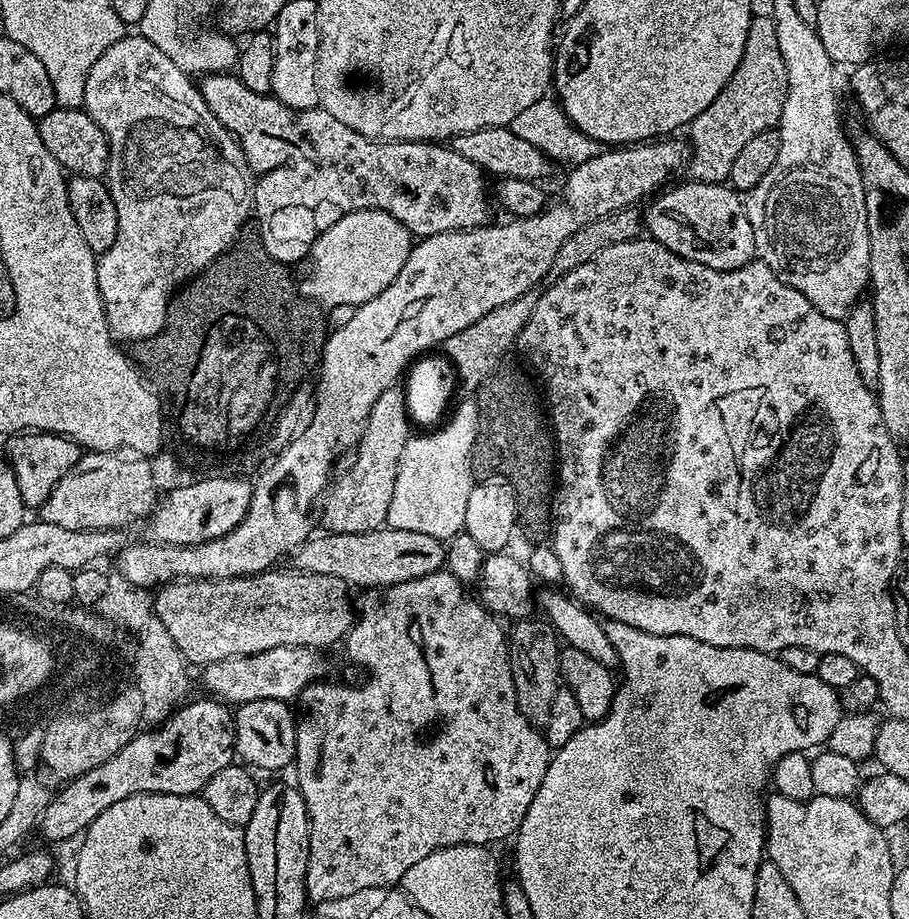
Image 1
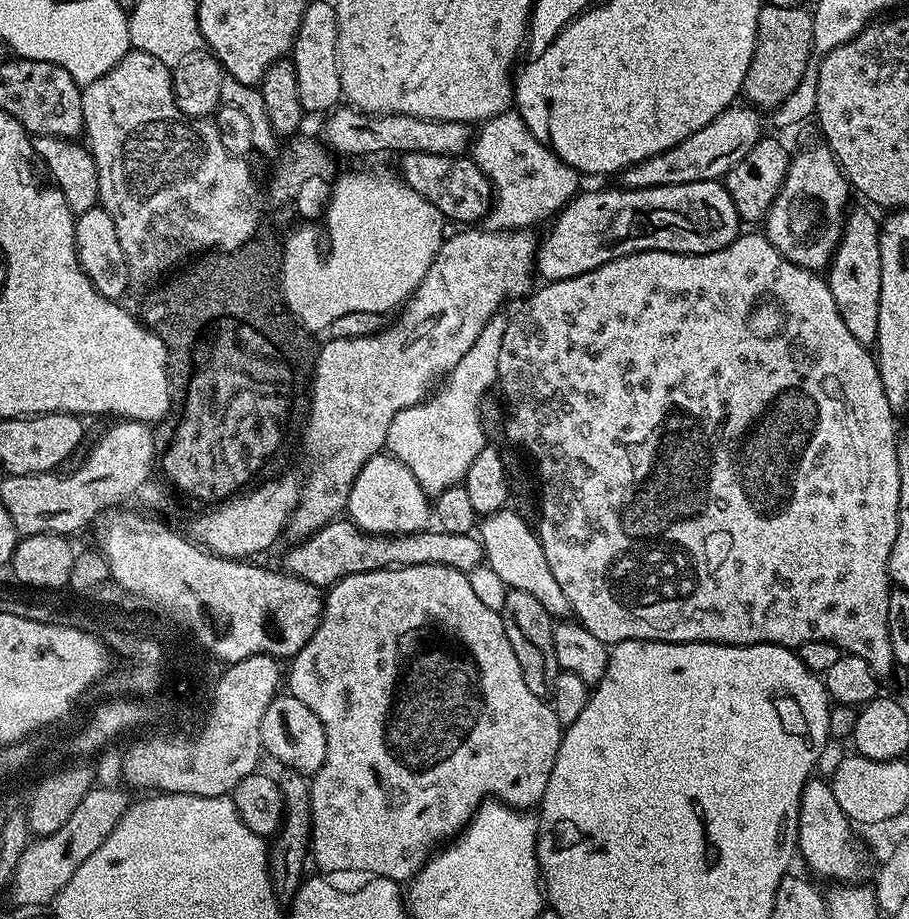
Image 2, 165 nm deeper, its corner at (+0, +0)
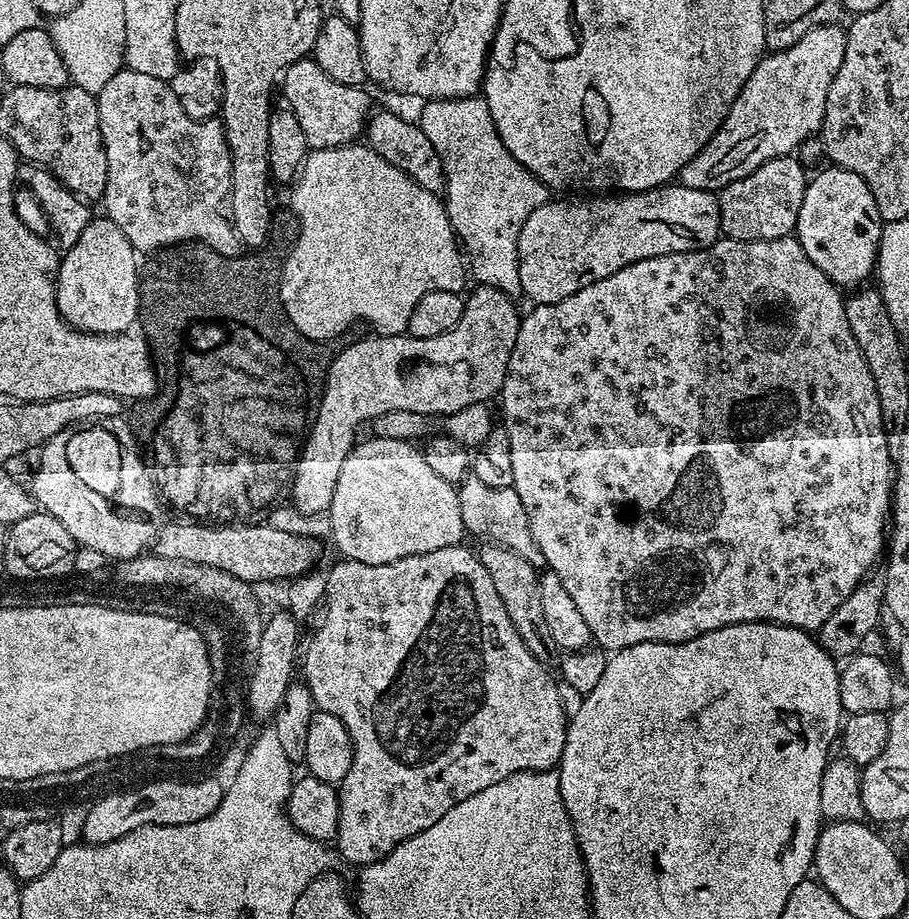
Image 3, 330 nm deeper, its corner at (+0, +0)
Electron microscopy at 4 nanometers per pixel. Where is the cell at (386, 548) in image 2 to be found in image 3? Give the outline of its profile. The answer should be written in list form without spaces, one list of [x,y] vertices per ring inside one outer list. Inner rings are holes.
[[[192,520],[165,523],[153,543],[155,555],[184,562],[196,563],[232,574],[234,578],[242,579],[253,586],[260,586],[263,580],[284,580],[291,582],[313,571],[320,560],[321,546],[315,539],[306,536],[295,536],[283,530],[276,530],[266,522],[258,524],[207,524]]]

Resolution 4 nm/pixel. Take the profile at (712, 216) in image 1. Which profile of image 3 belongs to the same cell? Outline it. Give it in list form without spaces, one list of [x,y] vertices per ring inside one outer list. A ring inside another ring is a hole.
[[[679,182],[645,192],[596,194],[593,200],[552,198],[538,206],[538,210],[526,218],[526,226],[522,226],[518,274],[524,296],[532,299],[533,305],[557,304],[562,298],[570,298],[570,294],[578,294],[578,290],[590,286],[590,282],[610,278],[610,274],[622,270],[622,266],[675,252],[696,252],[699,248],[710,247],[721,236],[719,199],[711,192],[690,190]]]

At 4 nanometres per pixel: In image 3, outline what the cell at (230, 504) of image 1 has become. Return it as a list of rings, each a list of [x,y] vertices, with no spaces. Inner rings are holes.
[[[485,284],[473,287],[473,292],[467,293],[464,301],[464,309],[462,316],[458,320],[458,324],[453,329],[446,331],[444,334],[438,334],[434,338],[418,338],[414,339],[407,334],[399,336],[381,336],[379,334],[371,334],[365,340],[356,340],[353,344],[348,344],[340,353],[331,357],[328,365],[328,380],[324,384],[324,393],[320,399],[320,405],[316,411],[316,419],[312,421],[311,429],[301,447],[300,458],[296,462],[294,475],[292,478],[292,492],[296,500],[294,500],[294,507],[308,515],[318,515],[320,513],[327,513],[332,507],[332,499],[334,498],[334,490],[338,486],[338,474],[342,474],[342,462],[346,462],[346,458],[350,455],[354,445],[357,443],[356,431],[360,428],[360,423],[371,422],[381,416],[384,412],[393,412],[394,410],[410,410],[414,414],[425,418],[431,416],[440,416],[439,418],[447,418],[454,415],[456,412],[466,410],[475,404],[488,404],[492,399],[499,397],[500,388],[504,384],[506,378],[506,366],[510,362],[510,350],[514,350],[514,342],[518,338],[518,330],[520,329],[520,322],[522,319],[522,312],[516,309],[517,301],[511,296],[502,294],[502,290],[491,288]]]

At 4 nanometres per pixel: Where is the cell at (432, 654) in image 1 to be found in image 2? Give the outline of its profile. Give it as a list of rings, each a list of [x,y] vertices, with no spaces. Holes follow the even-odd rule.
[[[423,564],[422,566],[406,566],[405,568],[383,568],[373,572],[363,572],[362,574],[350,574],[342,578],[331,588],[327,589],[324,596],[324,613],[320,616],[318,626],[306,646],[298,650],[296,655],[291,657],[290,664],[292,669],[286,672],[286,688],[291,696],[298,698],[302,706],[314,710],[318,716],[318,722],[322,722],[322,730],[326,730],[326,762],[317,770],[315,776],[311,777],[310,787],[312,789],[312,834],[310,837],[310,856],[314,861],[316,859],[317,869],[320,872],[337,872],[338,870],[366,870],[379,876],[385,876],[397,882],[411,881],[412,877],[424,867],[429,856],[437,851],[445,842],[451,841],[462,829],[465,824],[471,820],[473,814],[479,809],[480,805],[489,798],[495,798],[512,808],[521,810],[532,810],[539,805],[540,800],[546,794],[546,782],[550,782],[550,770],[554,770],[556,755],[560,749],[560,737],[562,735],[562,726],[554,714],[551,703],[526,686],[522,676],[522,666],[518,666],[518,657],[514,654],[514,646],[510,646],[510,638],[506,638],[504,623],[500,617],[499,611],[492,608],[476,593],[476,588],[471,584],[469,573],[459,572],[450,566],[434,566],[433,564]]]

